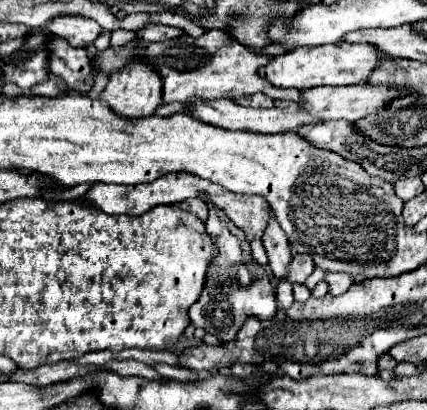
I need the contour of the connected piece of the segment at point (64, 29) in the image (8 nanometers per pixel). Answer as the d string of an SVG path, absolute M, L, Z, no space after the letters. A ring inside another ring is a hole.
M62 16L54 18L46 26L52 34L64 38L74 48L86 48L88 44L94 44L94 40L104 32L98 22L90 18L78 18L78 16Z

